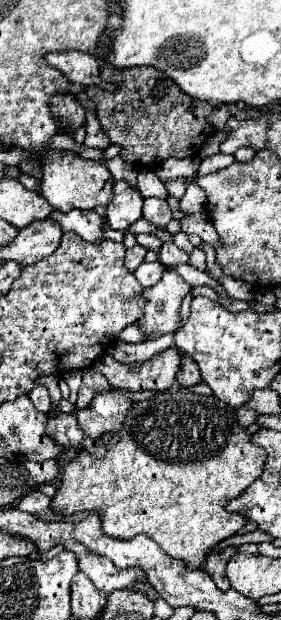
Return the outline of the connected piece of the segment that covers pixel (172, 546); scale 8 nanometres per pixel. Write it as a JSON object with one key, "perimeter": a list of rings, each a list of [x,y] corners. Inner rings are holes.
{"perimeter":[[[173,386],[169,388],[167,392],[161,392],[161,394],[155,394],[153,398],[149,400],[143,400],[143,402],[137,402],[133,404],[133,408],[129,410],[129,414],[125,416],[123,420],[123,426],[117,430],[117,432],[107,432],[105,436],[101,436],[101,442],[105,444],[105,456],[103,458],[93,458],[89,456],[87,452],[79,452],[67,466],[65,470],[61,472],[61,484],[57,488],[57,494],[53,496],[51,500],[51,510],[55,510],[59,516],[65,516],[65,512],[71,514],[79,514],[79,512],[99,512],[101,510],[101,532],[105,536],[111,536],[111,538],[117,538],[117,540],[131,540],[135,538],[137,534],[145,534],[149,536],[151,540],[155,540],[159,544],[161,550],[165,550],[171,558],[177,558],[177,560],[183,560],[185,562],[185,568],[187,570],[199,570],[207,558],[207,554],[211,552],[211,548],[219,542],[223,542],[225,538],[233,536],[247,520],[243,516],[237,516],[237,514],[229,514],[225,512],[225,504],[231,500],[231,498],[237,498],[247,486],[251,486],[263,472],[263,464],[265,464],[265,452],[261,452],[261,448],[257,448],[255,444],[251,444],[249,440],[249,434],[245,432],[245,428],[241,428],[237,424],[237,418],[235,418],[235,410],[217,400],[215,396],[199,396],[199,394],[193,394],[191,390],[185,390],[181,386]]]}

